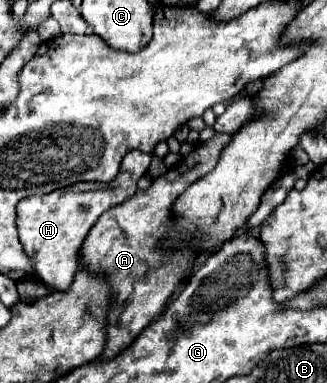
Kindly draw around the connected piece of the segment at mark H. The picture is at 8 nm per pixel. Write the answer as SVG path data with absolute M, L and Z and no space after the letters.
M129 151L129 155L125 155L123 163L121 163L119 175L111 181L111 183L102 182L79 182L68 186L67 188L55 190L44 195L30 195L21 199L17 203L17 231L19 231L19 241L25 249L25 253L31 257L33 261L33 275L39 277L43 281L43 285L55 289L55 291L65 291L69 289L73 275L79 269L79 255L77 249L81 247L83 239L87 237L87 233L91 231L91 227L97 223L97 219L115 205L121 205L123 201L127 201L129 197L135 195L137 191L137 181L141 175L147 173L151 163L151 155L143 153L143 151Z

